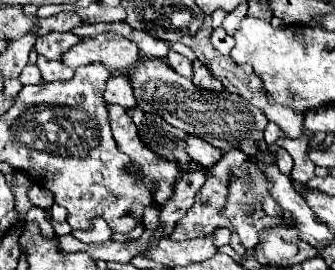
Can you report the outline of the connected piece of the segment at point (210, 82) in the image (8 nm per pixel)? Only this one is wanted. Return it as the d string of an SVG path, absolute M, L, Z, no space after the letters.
M193 60L193 84L203 90L215 90L215 92L223 90L223 84L209 74L209 70L201 60Z

